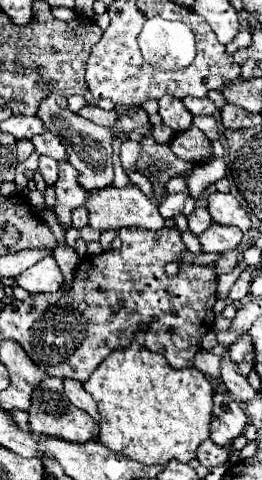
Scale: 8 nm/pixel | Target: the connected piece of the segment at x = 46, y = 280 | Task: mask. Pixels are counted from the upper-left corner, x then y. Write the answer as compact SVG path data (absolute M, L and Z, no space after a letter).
M44 257L16 277L18 285L30 293L54 293L62 287L64 277L54 257Z

